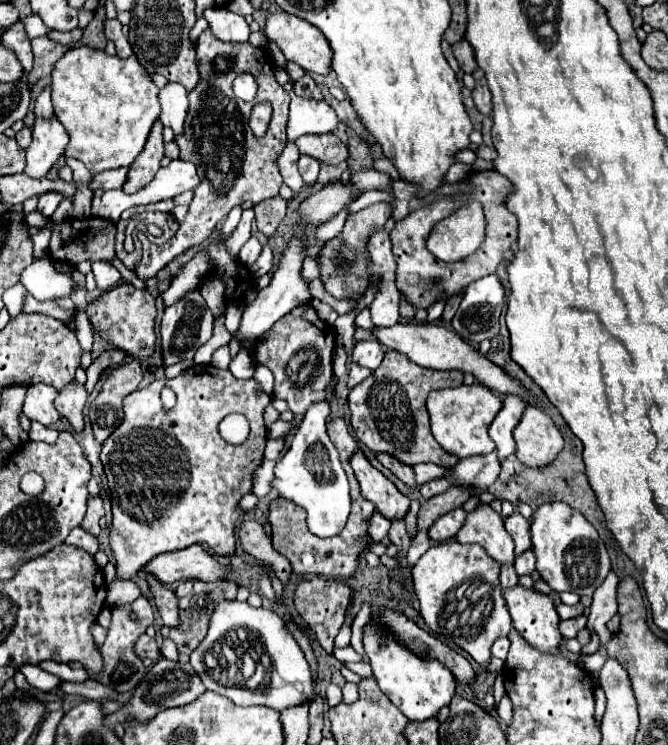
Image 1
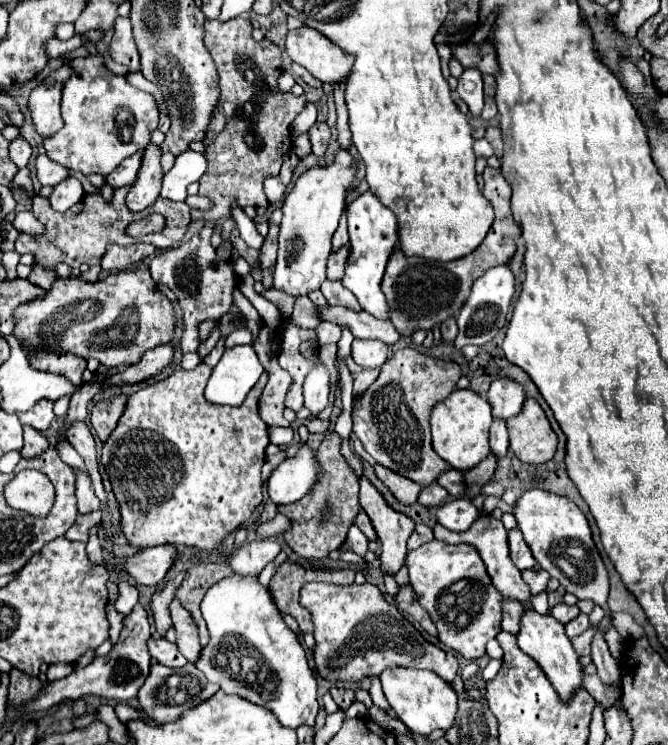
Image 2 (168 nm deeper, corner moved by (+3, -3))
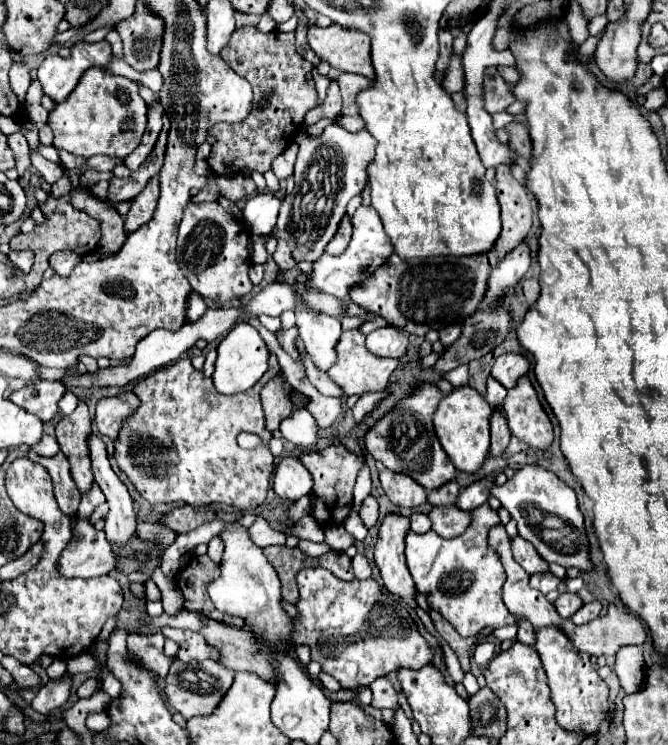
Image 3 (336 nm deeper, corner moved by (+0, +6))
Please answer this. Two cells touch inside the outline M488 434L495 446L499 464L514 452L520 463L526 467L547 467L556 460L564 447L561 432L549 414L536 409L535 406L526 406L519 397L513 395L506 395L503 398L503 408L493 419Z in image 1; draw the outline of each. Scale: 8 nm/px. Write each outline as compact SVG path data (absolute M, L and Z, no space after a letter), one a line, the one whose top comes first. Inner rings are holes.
M506 395L503 398L503 408L489 426L488 434L495 446L499 464L516 451L513 429L518 425L525 409L526 405L519 397Z
M526 406L521 420L513 429L513 437L517 459L529 468L551 465L564 447L564 439L553 419L535 406Z

